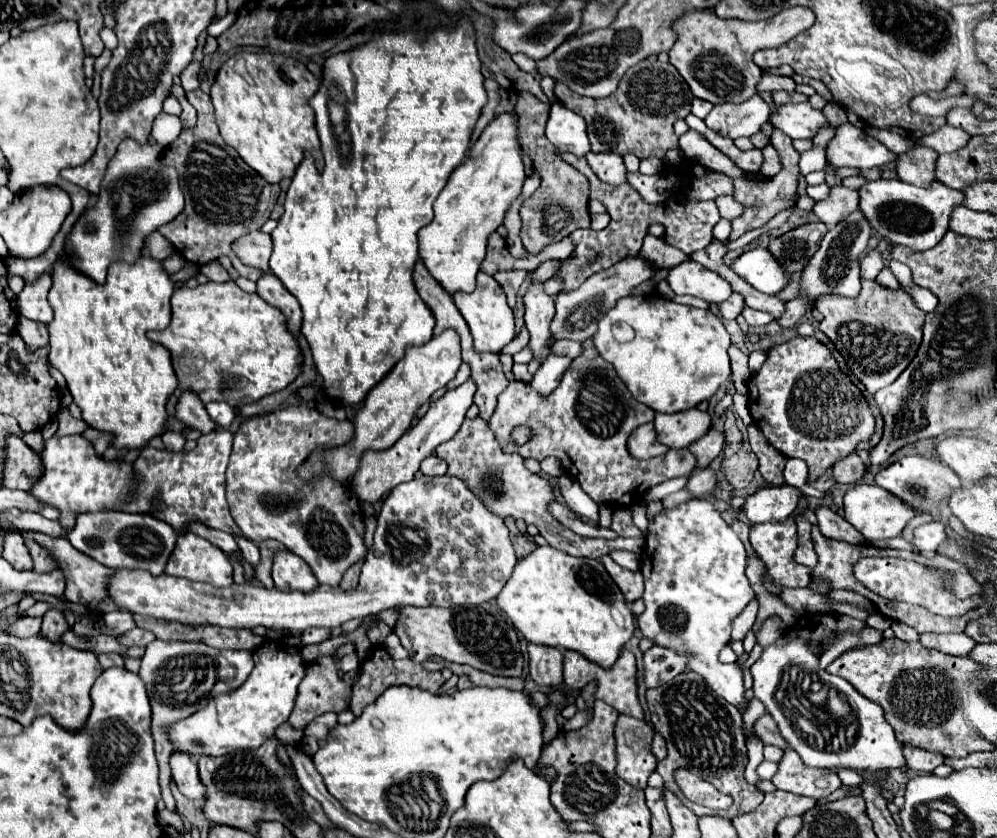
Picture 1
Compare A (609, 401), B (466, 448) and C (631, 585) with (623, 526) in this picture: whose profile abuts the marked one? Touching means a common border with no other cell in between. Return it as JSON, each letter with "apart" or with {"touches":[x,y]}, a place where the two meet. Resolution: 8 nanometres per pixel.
{"A":{"touches":[622,506]},"B":{"touches":[636,537]},"C":"apart"}

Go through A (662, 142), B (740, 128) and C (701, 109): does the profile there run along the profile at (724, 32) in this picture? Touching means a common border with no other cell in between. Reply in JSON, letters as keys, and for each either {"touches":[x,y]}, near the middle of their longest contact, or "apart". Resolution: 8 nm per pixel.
{"A":{"touches":[683,78]},"B":{"touches":[734,103]},"C":{"touches":[705,100]}}

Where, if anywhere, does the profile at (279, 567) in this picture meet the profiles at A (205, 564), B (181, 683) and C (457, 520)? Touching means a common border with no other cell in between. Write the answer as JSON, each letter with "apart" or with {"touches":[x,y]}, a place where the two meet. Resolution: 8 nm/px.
{"A":"apart","B":"apart","C":{"touches":[296,590]}}

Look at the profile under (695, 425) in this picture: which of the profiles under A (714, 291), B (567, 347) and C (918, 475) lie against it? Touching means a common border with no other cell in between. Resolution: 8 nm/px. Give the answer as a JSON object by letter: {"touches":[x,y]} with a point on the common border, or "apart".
{"A":"apart","B":"apart","C":"apart"}

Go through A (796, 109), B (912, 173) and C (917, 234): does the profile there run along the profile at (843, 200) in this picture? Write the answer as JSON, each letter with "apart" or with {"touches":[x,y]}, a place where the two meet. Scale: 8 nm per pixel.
{"A":"apart","B":"apart","C":{"touches":[858,199]}}

